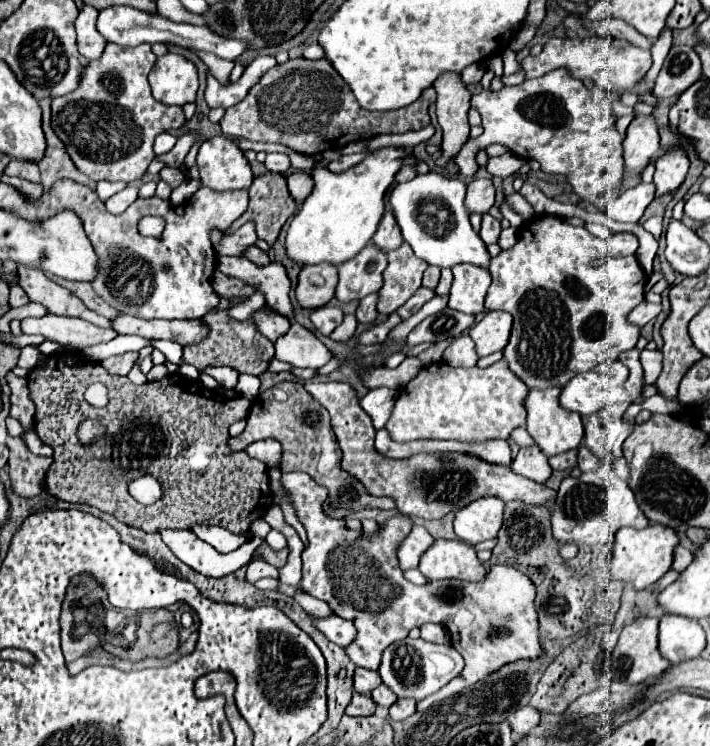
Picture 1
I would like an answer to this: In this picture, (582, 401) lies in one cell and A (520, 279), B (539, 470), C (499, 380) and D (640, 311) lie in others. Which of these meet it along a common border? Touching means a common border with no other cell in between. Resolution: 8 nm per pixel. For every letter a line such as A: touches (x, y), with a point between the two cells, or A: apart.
A: touches (575, 375)
B: apart
C: apart
D: apart

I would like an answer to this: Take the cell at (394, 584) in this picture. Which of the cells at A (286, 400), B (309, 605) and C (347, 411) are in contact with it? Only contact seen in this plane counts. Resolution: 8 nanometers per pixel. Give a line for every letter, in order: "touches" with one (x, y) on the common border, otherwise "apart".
A: touches (312, 478)
B: touches (316, 598)
C: touches (405, 514)

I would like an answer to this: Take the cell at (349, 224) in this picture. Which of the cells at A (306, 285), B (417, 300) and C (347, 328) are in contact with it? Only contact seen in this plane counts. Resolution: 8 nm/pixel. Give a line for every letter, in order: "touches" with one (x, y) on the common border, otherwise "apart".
A: touches (320, 263)
B: apart
C: apart

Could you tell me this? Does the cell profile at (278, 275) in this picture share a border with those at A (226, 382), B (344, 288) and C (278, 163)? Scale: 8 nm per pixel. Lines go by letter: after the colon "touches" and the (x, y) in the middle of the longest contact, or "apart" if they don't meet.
A: apart
B: apart
C: apart

